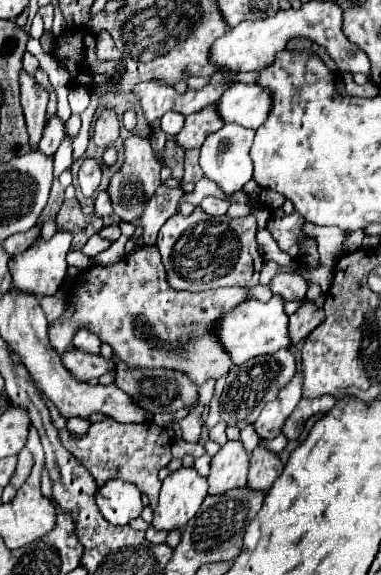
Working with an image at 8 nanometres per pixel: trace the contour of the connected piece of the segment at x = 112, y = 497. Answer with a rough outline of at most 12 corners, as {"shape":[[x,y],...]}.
{"shape":[[123,479],[97,487],[95,505],[111,525],[143,509],[141,491]]}

